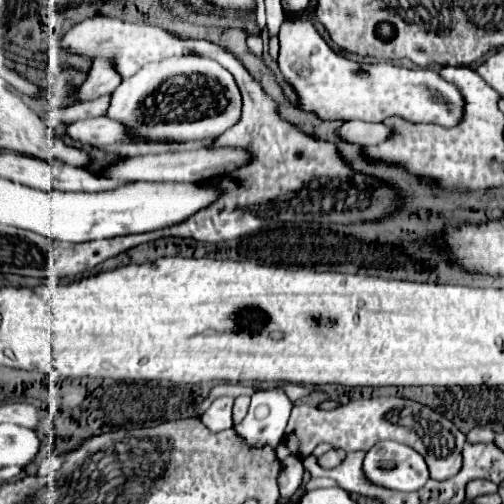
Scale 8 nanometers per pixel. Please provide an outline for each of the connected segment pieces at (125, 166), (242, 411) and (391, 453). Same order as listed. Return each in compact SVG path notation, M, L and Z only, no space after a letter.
M200 147L196 151L180 151L180 153L160 153L160 155L136 155L136 157L120 157L118 161L106 165L98 175L106 175L110 179L124 179L130 183L136 181L172 181L172 183L196 183L218 173L228 173L242 167L246 159L246 151L240 149L208 149Z
M240 395L240 397L234 399L234 407L232 407L234 425L238 425L238 423L244 419L244 415L246 415L246 411L248 411L248 403L250 403L250 397L244 397L244 395Z
M398 441L376 443L366 453L364 473L372 483L398 491L416 491L430 477L422 455Z

